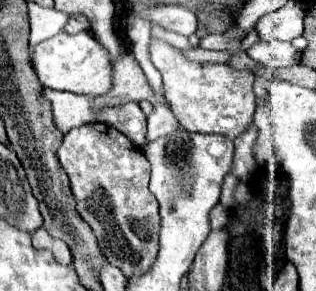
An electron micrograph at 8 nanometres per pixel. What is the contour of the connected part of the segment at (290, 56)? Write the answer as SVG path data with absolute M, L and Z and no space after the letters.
M258 41L248 51L248 57L254 59L258 65L268 69L292 67L300 63L300 51L292 43L284 41Z

